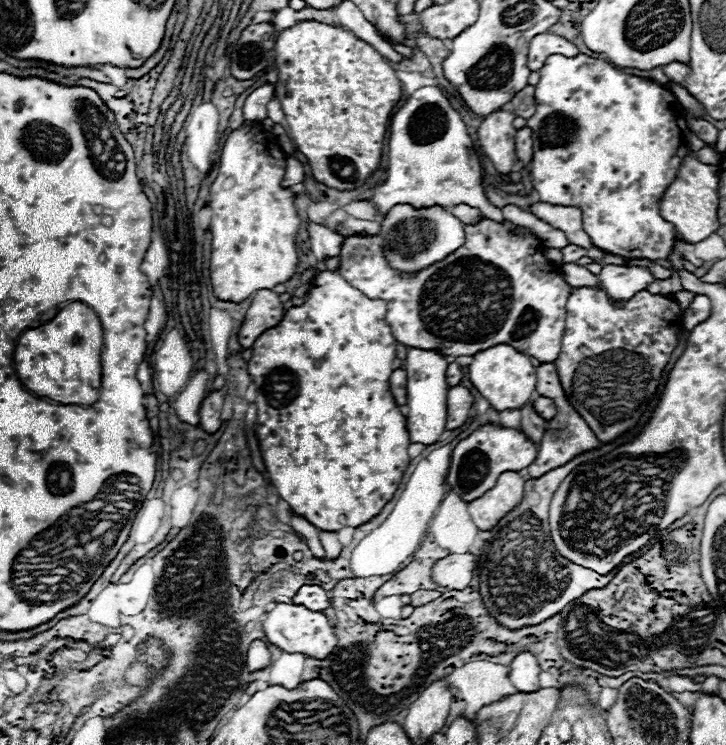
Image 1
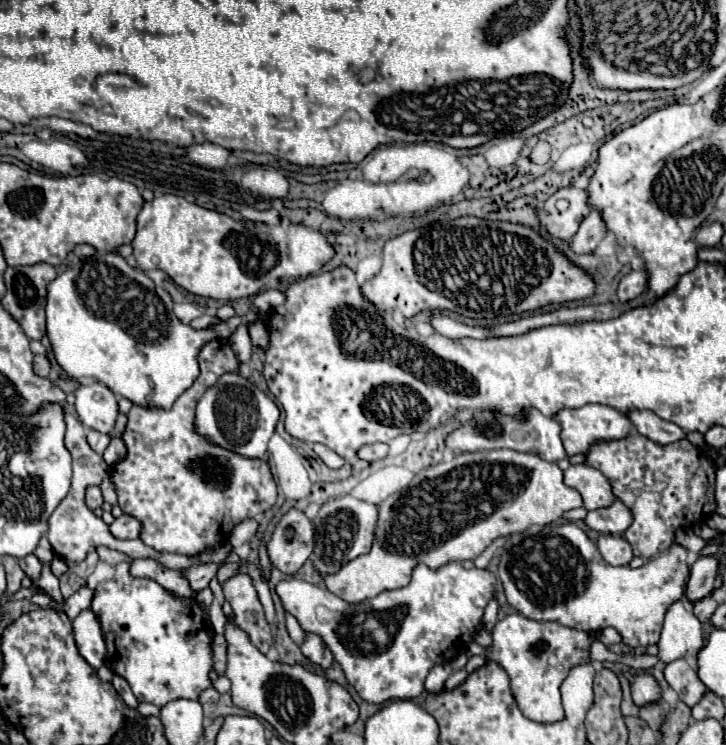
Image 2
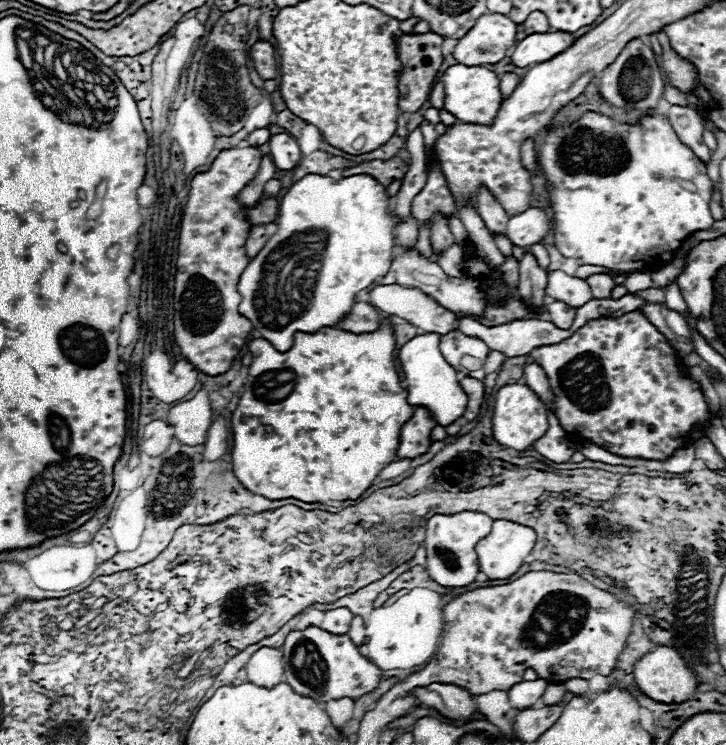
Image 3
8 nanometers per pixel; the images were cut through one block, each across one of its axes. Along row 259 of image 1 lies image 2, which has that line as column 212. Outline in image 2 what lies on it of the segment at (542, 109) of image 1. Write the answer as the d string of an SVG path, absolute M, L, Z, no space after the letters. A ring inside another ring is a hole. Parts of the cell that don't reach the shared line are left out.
M122 562L116 564L112 580L100 582L94 588L90 610L98 616L102 626L108 668L130 684L140 702L164 706L178 698L198 700L198 696L212 684L208 678L214 658L210 622L204 608L194 598L180 598L150 578L134 578L130 574L130 562Z

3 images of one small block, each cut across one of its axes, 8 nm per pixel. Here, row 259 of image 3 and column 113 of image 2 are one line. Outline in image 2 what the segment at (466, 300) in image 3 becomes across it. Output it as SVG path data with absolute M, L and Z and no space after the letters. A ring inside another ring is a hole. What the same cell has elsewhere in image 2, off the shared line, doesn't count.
M98 382L78 386L74 398L76 398L74 406L78 410L80 422L88 424L98 432L106 432L106 434L112 432L114 420L118 416L118 406L108 386Z

